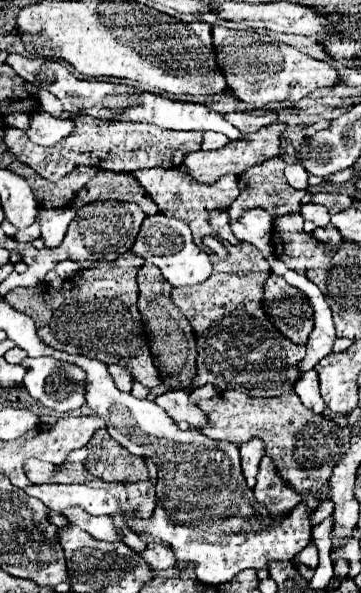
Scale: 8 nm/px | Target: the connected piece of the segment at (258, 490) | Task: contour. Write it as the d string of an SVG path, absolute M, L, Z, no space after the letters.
M264 458L260 462L254 496L256 496L258 504L262 504L272 518L284 518L286 514L290 514L290 510L294 506L298 506L302 502L300 494L290 490L290 486L286 486L282 482L282 478L274 470L274 464L268 458Z

